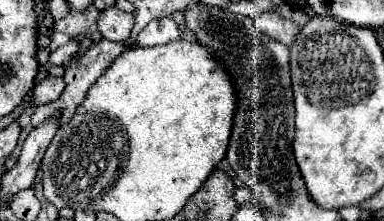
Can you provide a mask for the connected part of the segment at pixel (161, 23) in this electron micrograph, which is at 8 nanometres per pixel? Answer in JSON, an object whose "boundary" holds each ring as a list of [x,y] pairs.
{"boundary":[[[161,17],[151,21],[139,35],[137,35],[137,47],[155,47],[155,45],[163,45],[169,41],[179,39],[179,27],[175,25],[173,19],[169,17]]]}

